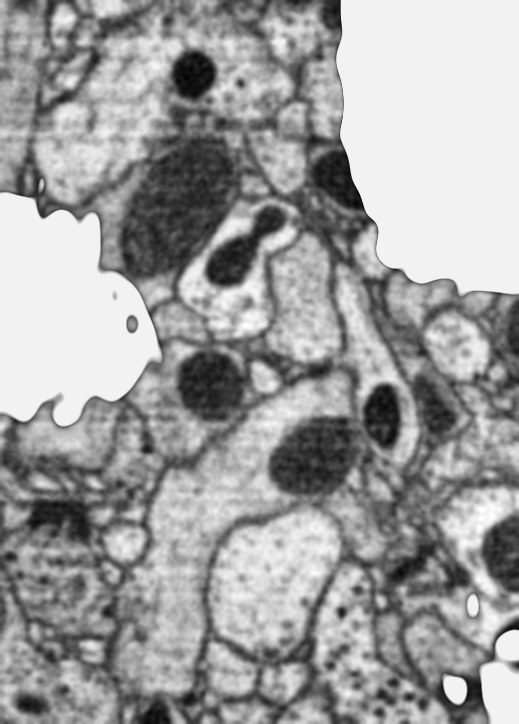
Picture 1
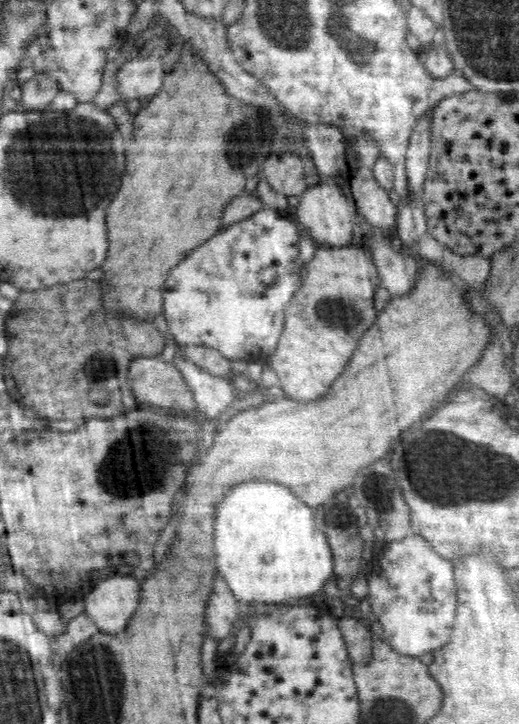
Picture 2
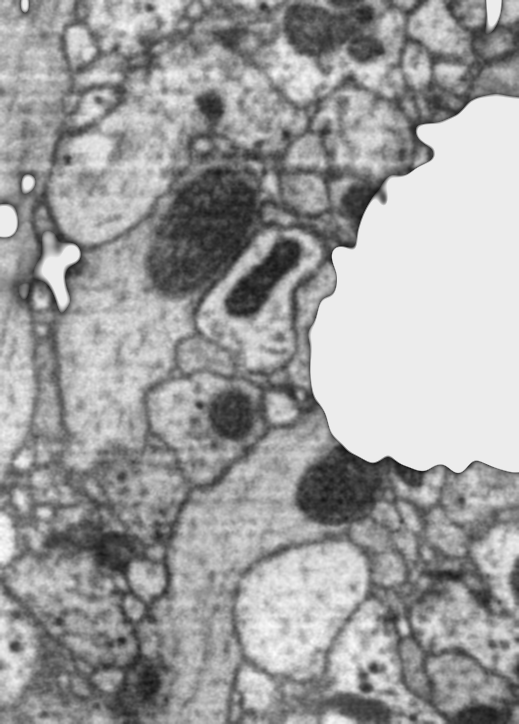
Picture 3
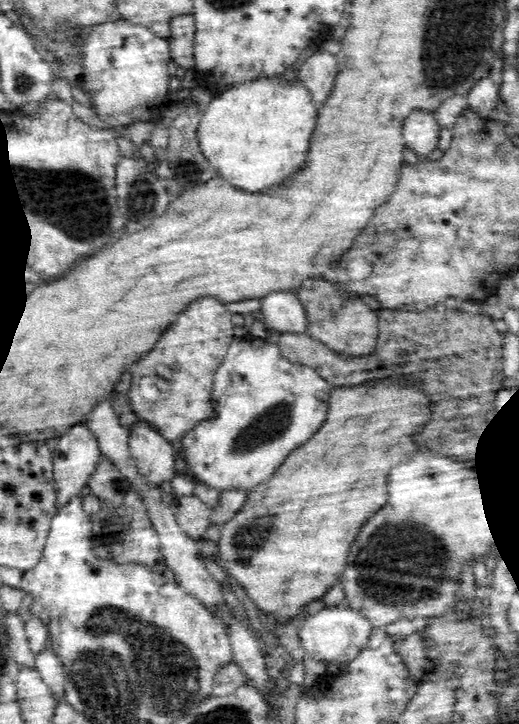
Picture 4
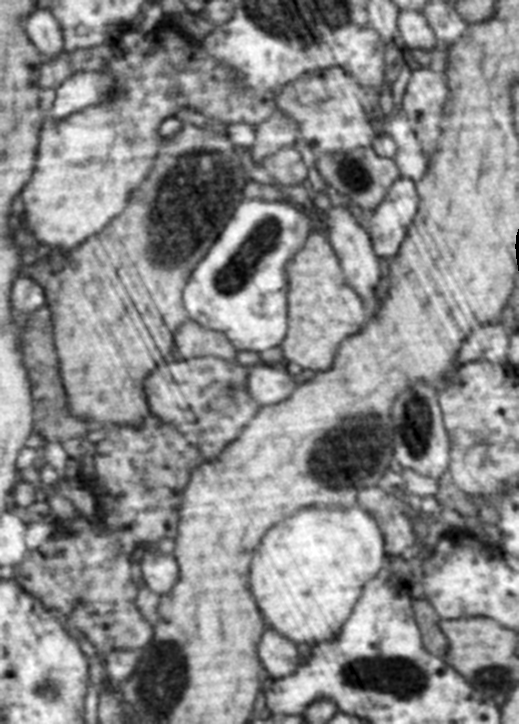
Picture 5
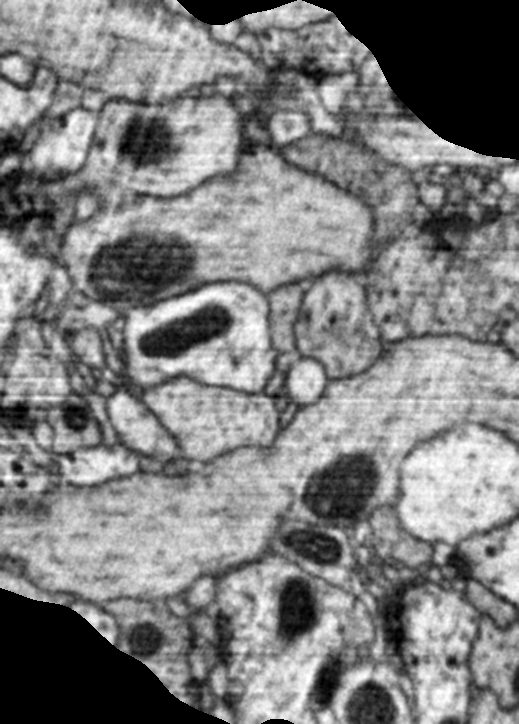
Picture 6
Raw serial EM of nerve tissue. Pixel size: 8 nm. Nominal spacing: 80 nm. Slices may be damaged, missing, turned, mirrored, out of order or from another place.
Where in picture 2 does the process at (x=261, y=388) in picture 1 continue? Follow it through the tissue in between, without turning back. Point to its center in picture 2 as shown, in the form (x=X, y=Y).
(x=214, y=396)

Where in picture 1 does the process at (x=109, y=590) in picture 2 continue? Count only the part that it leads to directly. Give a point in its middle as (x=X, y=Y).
(x=124, y=542)

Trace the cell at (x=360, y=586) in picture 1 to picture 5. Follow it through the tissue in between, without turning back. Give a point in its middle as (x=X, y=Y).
(x=378, y=669)

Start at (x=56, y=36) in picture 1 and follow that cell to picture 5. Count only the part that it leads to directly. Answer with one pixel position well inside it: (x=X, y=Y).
(x=44, y=30)

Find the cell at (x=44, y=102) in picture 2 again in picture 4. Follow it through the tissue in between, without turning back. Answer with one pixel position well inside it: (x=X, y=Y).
(x=411, y=649)

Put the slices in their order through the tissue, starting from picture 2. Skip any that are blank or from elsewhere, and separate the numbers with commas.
2, 4, 6, 5, 3, 1

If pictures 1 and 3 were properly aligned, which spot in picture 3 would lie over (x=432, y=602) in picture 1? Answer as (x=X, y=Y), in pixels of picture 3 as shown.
(x=460, y=628)

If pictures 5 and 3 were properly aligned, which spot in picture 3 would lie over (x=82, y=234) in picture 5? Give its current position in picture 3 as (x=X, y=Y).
(x=97, y=244)

